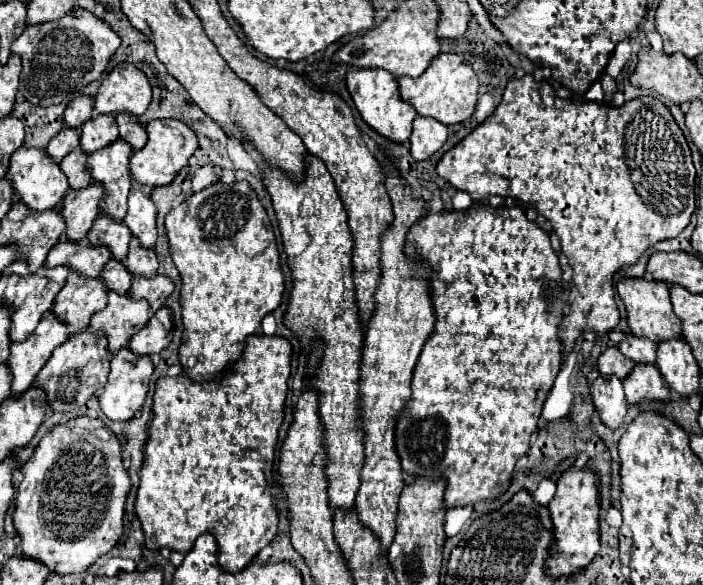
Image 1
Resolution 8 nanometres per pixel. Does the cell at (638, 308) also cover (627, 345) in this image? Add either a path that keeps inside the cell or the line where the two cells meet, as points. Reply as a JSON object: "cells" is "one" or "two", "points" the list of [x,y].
{"cells":"two","points":[[631,333],[633,333],[636,337],[650,338],[653,342],[658,343]]}

